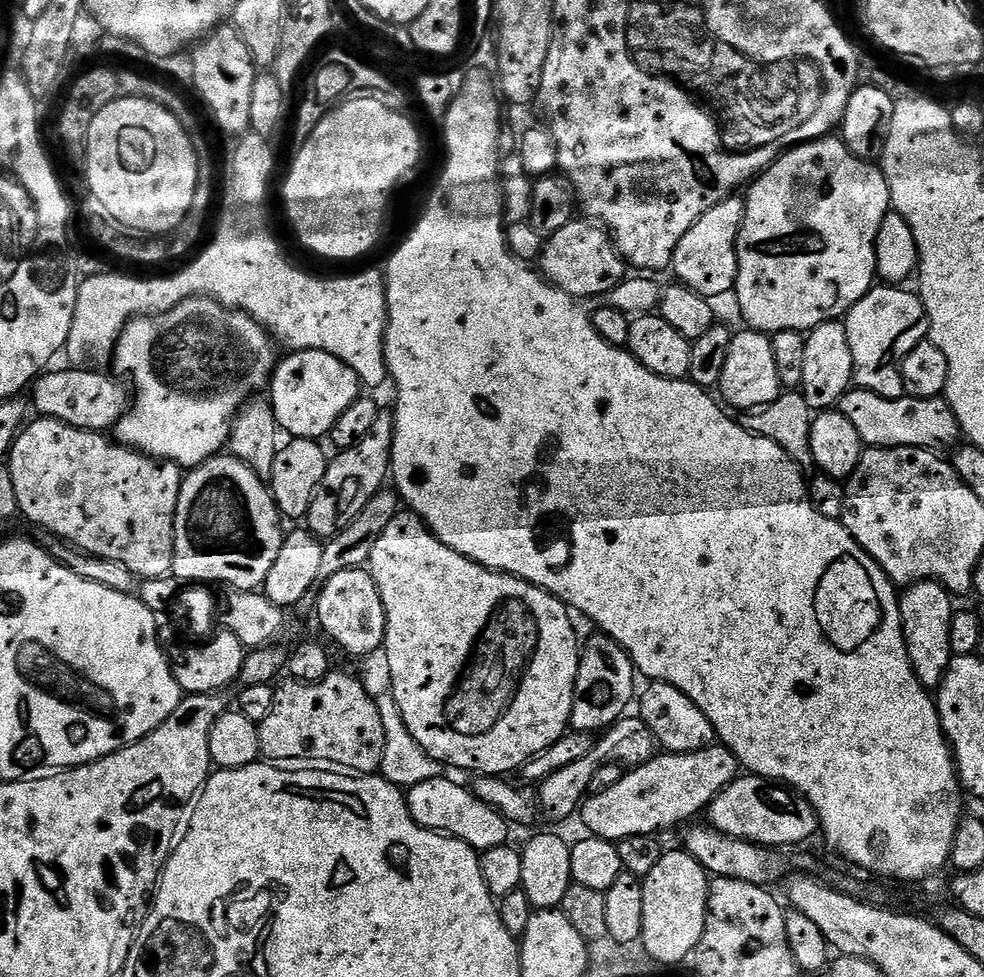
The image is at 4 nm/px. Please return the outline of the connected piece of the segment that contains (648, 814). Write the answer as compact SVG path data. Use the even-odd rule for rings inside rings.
M713 746L694 754L664 752L653 756L637 768L625 771L622 779L614 786L610 786L610 790L591 793L579 809L578 816L579 819L584 819L587 831L591 835L603 840L619 842L635 836L656 836L667 828L676 828L679 824L687 825L692 822L687 820L694 819L699 812L701 815L723 788L731 786L740 771L741 766L734 758L734 754L723 746Z

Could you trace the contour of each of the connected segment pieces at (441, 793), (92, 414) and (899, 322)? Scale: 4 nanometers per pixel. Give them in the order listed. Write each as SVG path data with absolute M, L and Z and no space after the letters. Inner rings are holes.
M435 776L430 778L430 782L418 782L418 786L407 789L408 809L414 822L429 828L431 832L466 842L479 853L509 843L510 825L502 818L502 814L498 814L498 810L490 810L490 806L479 800L471 787L463 788L458 781L447 780L446 776Z
M67 366L61 372L48 370L31 385L32 400L41 417L57 420L83 432L107 433L115 429L130 407L130 392L119 379L84 366Z
M874 286L842 320L846 342L850 342L850 358L854 358L852 378L855 387L887 400L905 396L900 367L906 354L928 336L924 303L915 291L907 292L906 289L904 286Z

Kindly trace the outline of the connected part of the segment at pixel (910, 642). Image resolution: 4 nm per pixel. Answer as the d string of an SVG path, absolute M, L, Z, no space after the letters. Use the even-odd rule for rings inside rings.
M920 580L903 589L900 601L900 621L904 627L904 641L918 682L929 690L939 689L952 661L950 622L954 611L953 597L935 580Z

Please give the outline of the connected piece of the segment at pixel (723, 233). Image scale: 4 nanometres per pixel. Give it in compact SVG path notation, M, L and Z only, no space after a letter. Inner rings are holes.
M733 194L714 210L706 210L690 230L686 230L682 242L674 250L674 258L670 269L671 275L685 288L694 290L700 296L717 298L733 291L738 278L738 253L736 241L740 239L740 227L744 221L744 200Z

